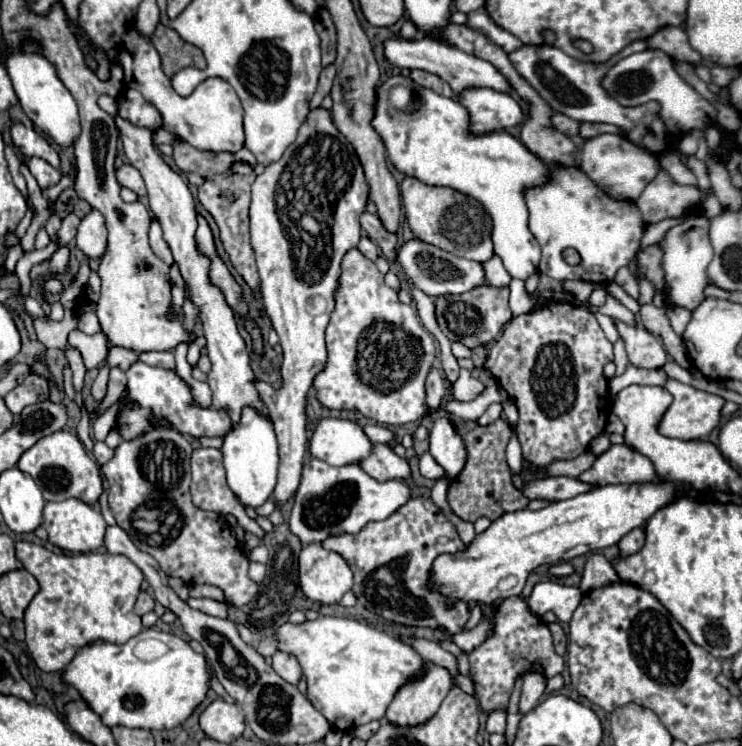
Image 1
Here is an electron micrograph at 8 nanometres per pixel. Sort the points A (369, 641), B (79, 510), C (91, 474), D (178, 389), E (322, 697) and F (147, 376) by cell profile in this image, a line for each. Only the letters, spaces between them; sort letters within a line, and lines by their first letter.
A E
B
C
D F

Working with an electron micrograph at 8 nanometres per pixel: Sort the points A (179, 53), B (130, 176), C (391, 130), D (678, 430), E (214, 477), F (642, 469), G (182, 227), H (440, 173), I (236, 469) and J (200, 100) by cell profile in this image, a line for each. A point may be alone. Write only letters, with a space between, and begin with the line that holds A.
A
B
C H
D
E
F
G
I
J

